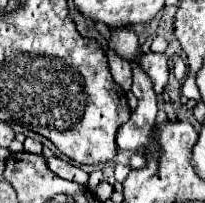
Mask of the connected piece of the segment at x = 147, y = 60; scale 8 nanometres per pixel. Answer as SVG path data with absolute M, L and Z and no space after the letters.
M147 52L141 56L139 66L145 68L147 76L153 82L153 88L157 94L163 92L163 88L167 86L169 80L169 58L165 54L155 54L155 52Z

